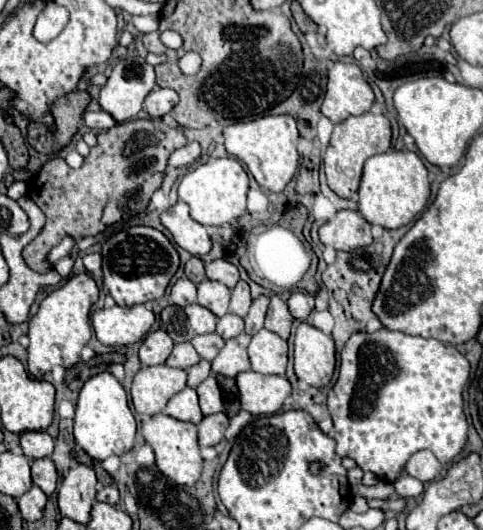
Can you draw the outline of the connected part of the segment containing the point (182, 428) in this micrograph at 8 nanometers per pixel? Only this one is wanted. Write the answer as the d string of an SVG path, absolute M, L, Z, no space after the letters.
M159 413L159 415L149 417L141 425L141 433L143 433L145 441L151 445L155 459L157 459L157 467L163 475L167 475L169 479L173 479L179 485L195 485L197 483L197 479L201 475L203 459L201 459L201 451L197 445L197 427L193 423L185 423L175 417L165 415L165 413Z

